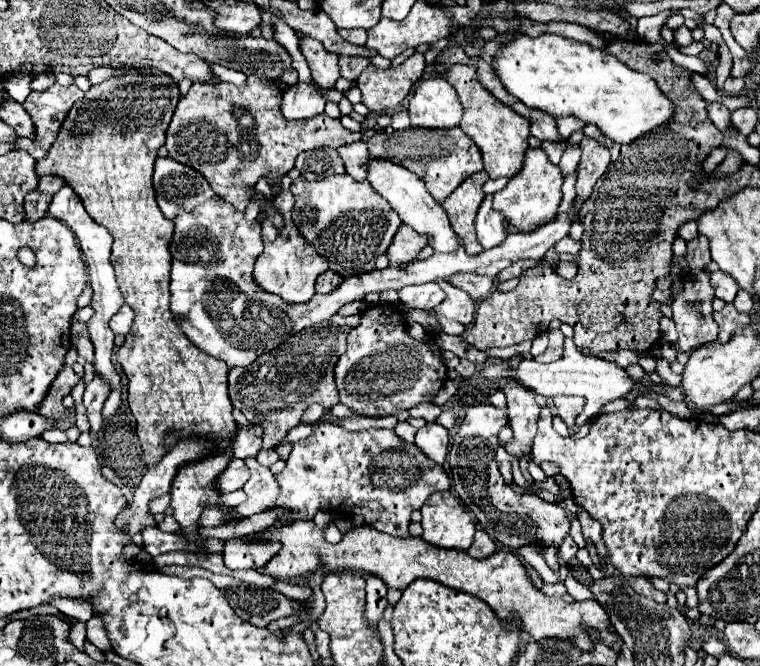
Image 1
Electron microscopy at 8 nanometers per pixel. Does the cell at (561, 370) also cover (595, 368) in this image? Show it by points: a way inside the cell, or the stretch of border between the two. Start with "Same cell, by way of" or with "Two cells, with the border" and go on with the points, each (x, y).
Same cell, by way of (577, 367)

